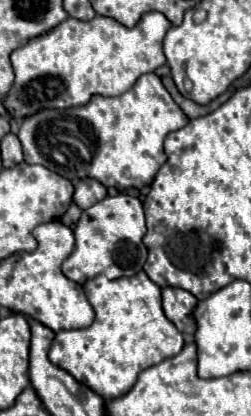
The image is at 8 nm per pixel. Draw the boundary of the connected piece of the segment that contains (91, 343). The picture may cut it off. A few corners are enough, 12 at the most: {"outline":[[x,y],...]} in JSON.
{"outline":[[145,272],[95,276],[49,360],[103,400],[183,350]]}

